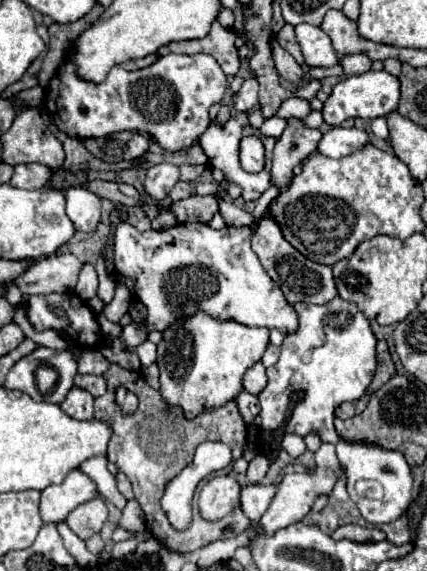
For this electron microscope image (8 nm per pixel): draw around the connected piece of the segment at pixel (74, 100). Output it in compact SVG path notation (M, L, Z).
M167 54L155 64L127 72L113 66L99 84L77 76L77 64L67 58L45 88L45 108L55 126L71 138L105 138L115 132L147 132L165 150L183 150L197 142L209 126L209 108L227 90L227 78L219 64L207 54Z

